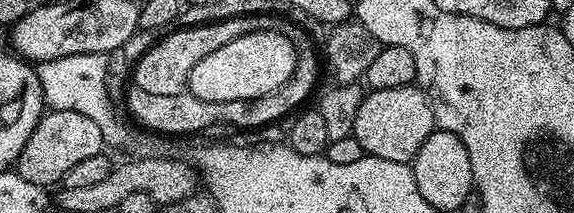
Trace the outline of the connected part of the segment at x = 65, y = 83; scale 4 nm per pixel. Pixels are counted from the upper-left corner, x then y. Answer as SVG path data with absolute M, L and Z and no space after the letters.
M79 53L43 62L38 69L40 86L44 92L44 104L49 110L78 111L86 119L94 119L109 146L121 145L136 157L170 157L177 151L171 136L157 135L151 131L137 131L131 124L123 125L116 118L116 109L108 98L110 85L110 57L107 53Z

